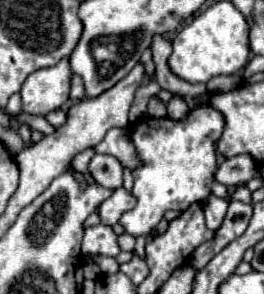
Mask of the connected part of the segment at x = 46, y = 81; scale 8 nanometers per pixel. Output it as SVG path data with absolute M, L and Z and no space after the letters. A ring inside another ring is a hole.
M62 58L56 66L32 72L22 84L22 110L34 116L46 116L60 108L68 100L72 70L68 58Z

